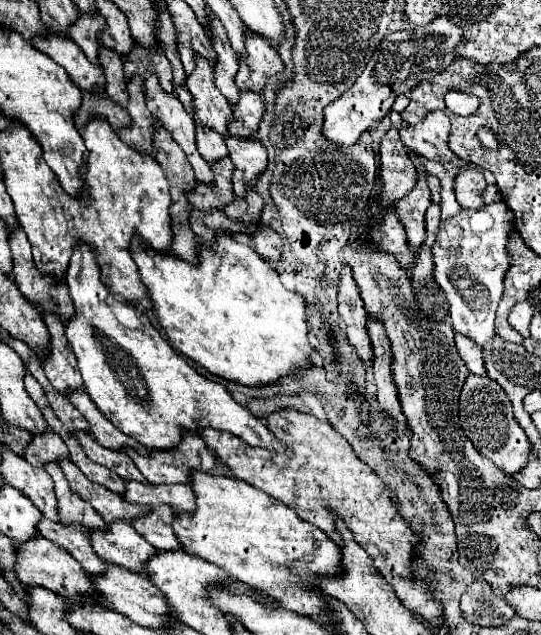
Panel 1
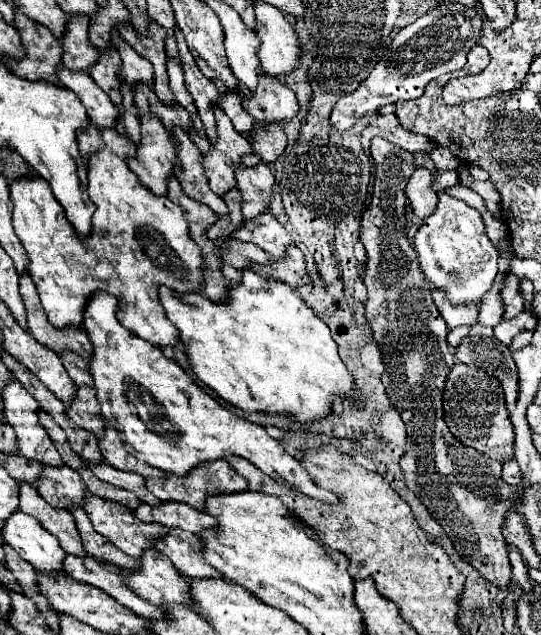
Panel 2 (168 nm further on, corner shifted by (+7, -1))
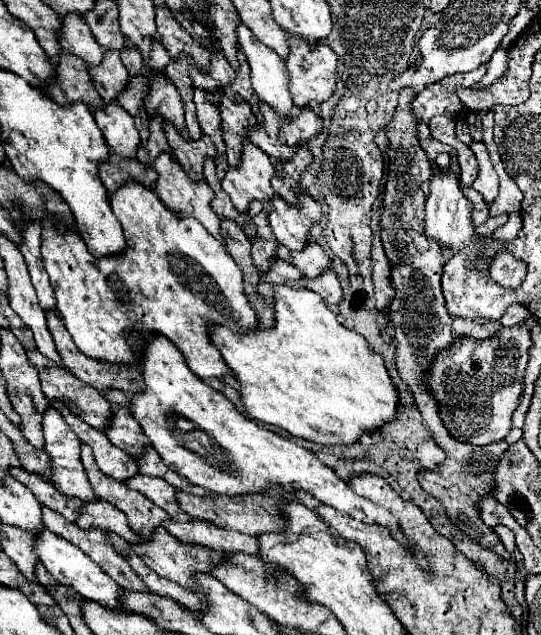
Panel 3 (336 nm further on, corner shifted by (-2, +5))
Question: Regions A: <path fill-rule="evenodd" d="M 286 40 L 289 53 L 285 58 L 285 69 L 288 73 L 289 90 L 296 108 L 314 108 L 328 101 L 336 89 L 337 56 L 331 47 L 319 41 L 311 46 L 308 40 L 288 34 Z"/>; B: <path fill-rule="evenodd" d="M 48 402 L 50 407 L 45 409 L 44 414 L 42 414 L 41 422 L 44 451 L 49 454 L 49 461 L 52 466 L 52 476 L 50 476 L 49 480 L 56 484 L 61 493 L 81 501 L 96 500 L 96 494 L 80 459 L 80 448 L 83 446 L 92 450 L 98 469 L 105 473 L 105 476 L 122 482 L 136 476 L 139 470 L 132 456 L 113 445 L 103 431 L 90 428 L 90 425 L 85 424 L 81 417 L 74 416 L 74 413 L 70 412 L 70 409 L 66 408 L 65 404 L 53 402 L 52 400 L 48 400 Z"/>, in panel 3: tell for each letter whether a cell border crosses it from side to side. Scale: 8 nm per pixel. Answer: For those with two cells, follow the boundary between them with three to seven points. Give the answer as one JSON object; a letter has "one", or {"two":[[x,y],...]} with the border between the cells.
{"A":"one","B":{"two":[[50,406],[62,416],[83,445]]}}

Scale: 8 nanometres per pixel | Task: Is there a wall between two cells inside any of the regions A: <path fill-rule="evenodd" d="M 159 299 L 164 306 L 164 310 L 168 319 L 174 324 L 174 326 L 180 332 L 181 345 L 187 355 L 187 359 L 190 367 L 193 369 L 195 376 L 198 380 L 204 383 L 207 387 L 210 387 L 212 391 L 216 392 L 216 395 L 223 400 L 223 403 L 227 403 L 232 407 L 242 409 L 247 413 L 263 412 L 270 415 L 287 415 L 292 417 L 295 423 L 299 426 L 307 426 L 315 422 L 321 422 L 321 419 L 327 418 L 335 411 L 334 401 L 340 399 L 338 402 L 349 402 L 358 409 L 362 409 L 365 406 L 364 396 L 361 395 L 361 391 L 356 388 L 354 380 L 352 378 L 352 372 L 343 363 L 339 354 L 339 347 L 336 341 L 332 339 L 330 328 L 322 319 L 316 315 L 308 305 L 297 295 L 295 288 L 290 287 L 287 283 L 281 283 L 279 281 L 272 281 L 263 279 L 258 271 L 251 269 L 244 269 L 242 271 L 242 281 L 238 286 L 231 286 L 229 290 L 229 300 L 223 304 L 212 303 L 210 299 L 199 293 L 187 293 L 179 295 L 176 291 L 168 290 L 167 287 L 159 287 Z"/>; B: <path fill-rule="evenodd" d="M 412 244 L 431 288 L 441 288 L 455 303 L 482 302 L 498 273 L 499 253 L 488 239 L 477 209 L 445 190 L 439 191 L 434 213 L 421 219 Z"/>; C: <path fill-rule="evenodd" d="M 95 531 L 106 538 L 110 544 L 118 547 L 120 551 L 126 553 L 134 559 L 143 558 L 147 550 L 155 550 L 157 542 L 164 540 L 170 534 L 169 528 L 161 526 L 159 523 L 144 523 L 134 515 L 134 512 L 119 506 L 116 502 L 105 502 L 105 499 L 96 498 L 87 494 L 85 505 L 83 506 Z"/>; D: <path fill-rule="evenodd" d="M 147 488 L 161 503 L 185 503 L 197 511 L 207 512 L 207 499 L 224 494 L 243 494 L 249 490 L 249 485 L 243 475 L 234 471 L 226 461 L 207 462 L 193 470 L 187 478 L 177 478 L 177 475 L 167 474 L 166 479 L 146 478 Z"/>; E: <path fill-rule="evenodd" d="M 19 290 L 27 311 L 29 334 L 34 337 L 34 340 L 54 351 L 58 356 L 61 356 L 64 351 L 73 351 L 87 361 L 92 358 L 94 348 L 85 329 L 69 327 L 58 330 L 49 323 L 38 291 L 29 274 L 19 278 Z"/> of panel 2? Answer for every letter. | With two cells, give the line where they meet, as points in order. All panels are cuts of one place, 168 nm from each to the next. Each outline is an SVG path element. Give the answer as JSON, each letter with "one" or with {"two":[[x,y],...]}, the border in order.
{"A":"one","B":"one","C":"one","D":"one","E":"one"}

